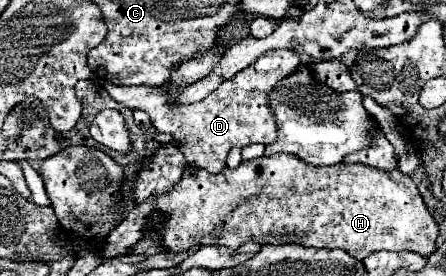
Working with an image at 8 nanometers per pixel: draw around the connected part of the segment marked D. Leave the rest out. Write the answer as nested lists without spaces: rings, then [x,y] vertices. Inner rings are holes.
[[[275,50],[261,58],[257,58],[251,66],[237,72],[231,80],[221,82],[217,90],[213,90],[201,102],[183,108],[171,108],[167,102],[167,88],[147,88],[147,86],[115,86],[105,82],[105,90],[109,96],[123,104],[125,108],[141,108],[149,114],[153,126],[159,132],[171,134],[177,148],[183,152],[185,160],[197,168],[203,168],[211,174],[217,174],[225,168],[225,158],[231,148],[247,146],[247,144],[271,144],[277,138],[277,124],[273,112],[267,106],[267,94],[275,86],[277,80],[297,70],[301,58],[295,50]]]

